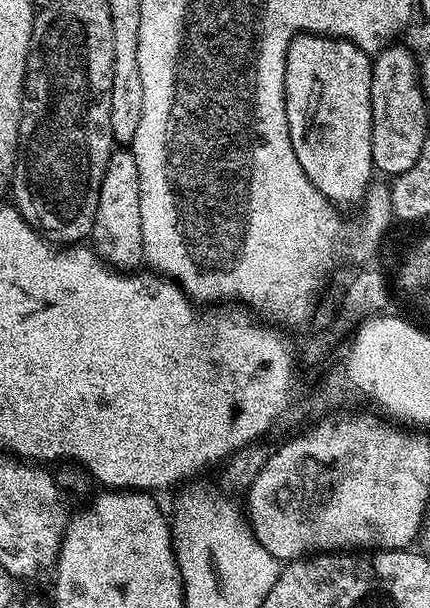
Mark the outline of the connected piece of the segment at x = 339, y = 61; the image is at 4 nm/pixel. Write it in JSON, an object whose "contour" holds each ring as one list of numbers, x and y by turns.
{"contour":[[300,33,298,37,292,39,289,43,289,51,285,59,285,115,289,123,289,139,293,143,293,155,297,155,297,163,309,175,313,187,321,191,328,201,336,207,343,205,359,205,367,194,368,186,372,184,373,151,371,150,371,124,373,123,373,111,371,110,371,63,372,54,361,51,352,41,347,41,343,37,329,37,321,33]]}

